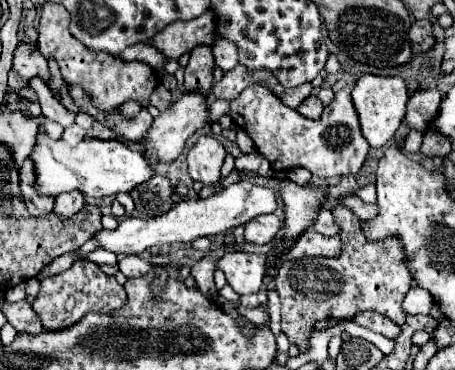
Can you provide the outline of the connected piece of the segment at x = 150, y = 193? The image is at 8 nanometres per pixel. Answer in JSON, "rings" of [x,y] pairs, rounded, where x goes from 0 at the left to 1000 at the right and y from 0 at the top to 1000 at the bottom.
{"rings":[[[334,473],[321,495],[295,505],[286,516],[286,532],[299,549],[299,586],[308,592],[347,586],[378,565],[378,500],[356,473]]]}

